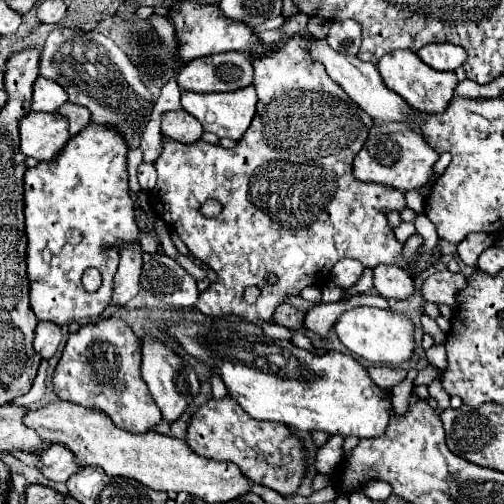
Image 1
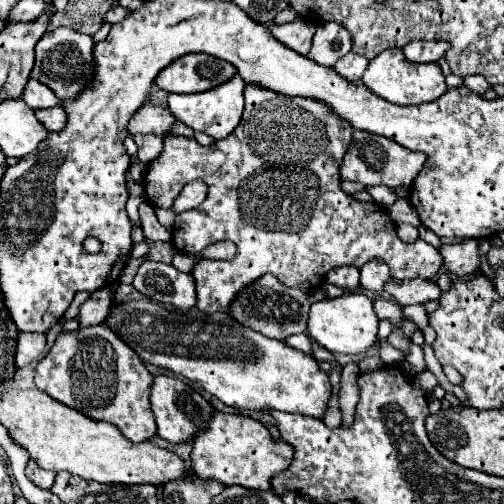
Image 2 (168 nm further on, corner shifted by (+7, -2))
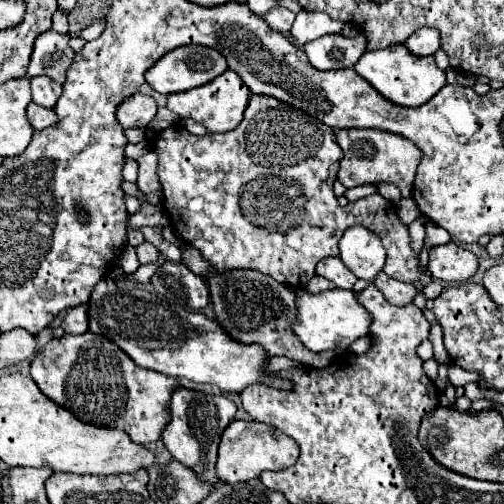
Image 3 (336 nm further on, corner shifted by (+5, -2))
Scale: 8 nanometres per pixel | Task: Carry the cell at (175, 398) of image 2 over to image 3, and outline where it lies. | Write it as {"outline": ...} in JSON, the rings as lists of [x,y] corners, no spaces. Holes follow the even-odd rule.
{"outline":[[[176,389],[170,403],[172,419],[166,425],[162,433],[162,441],[166,449],[172,453],[176,461],[180,461],[184,467],[194,471],[200,481],[210,483],[212,487],[220,483],[216,477],[216,449],[220,443],[222,431],[234,421],[236,405],[226,395],[206,395],[202,391],[190,391],[190,389]]]}

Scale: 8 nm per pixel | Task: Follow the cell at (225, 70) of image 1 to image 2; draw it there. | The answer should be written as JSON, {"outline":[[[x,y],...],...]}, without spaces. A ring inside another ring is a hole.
{"outline":[[[192,53],[170,63],[158,77],[156,85],[168,93],[191,94],[214,89],[236,75],[228,61],[204,53]]]}

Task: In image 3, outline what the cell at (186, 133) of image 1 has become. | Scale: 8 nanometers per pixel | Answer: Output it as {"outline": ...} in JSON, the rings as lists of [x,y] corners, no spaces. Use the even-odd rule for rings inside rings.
{"outline":[[[134,93],[116,107],[116,119],[124,129],[146,127],[156,115],[156,101],[148,95]]]}

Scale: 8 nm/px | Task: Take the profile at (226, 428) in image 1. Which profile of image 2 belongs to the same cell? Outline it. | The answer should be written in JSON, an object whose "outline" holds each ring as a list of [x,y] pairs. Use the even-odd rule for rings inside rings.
{"outline":[[[216,411],[208,421],[208,427],[196,435],[192,447],[192,471],[202,479],[216,479],[224,485],[242,485],[256,491],[272,491],[274,475],[286,471],[292,463],[294,447],[280,441],[272,441],[268,429],[244,415],[228,415]]]}

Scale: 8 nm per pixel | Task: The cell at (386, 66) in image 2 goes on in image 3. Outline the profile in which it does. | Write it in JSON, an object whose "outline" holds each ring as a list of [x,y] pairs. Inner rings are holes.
{"outline":[[[402,43],[390,45],[386,49],[366,51],[362,59],[354,65],[354,71],[362,79],[366,79],[384,99],[400,107],[424,105],[428,99],[432,99],[436,91],[440,91],[446,85],[446,73],[436,67],[434,57],[416,57]]]}

